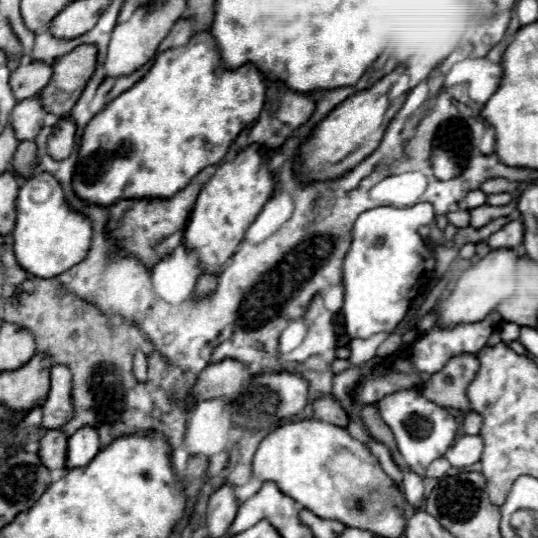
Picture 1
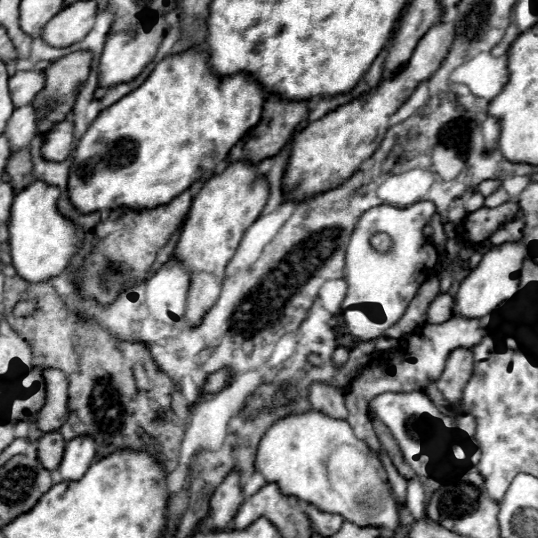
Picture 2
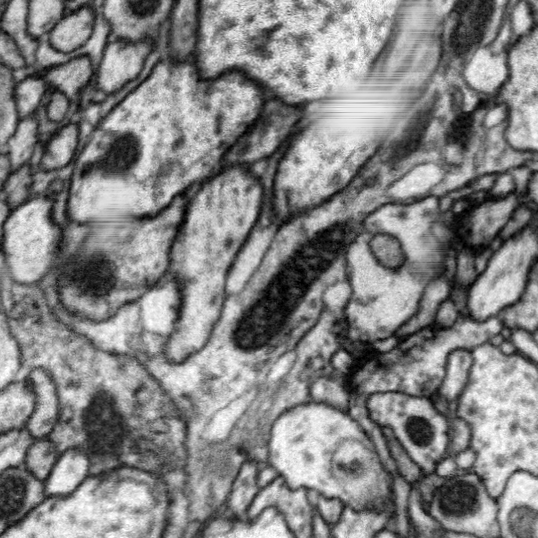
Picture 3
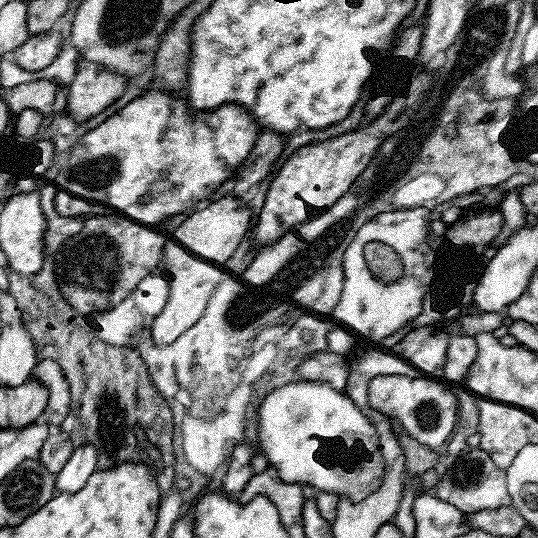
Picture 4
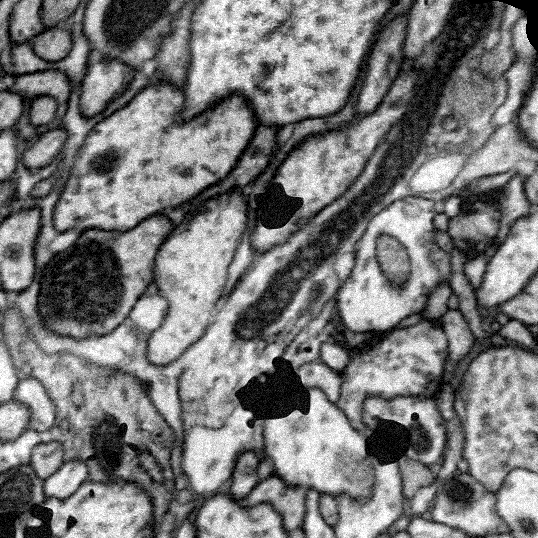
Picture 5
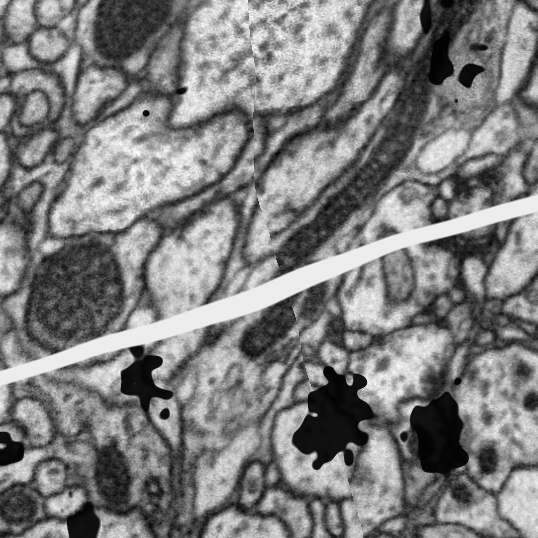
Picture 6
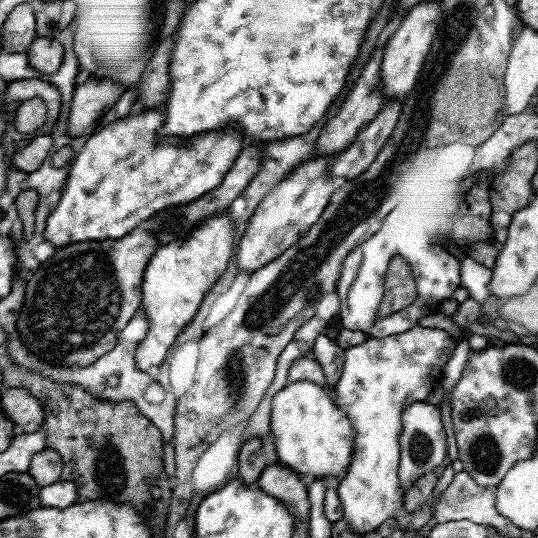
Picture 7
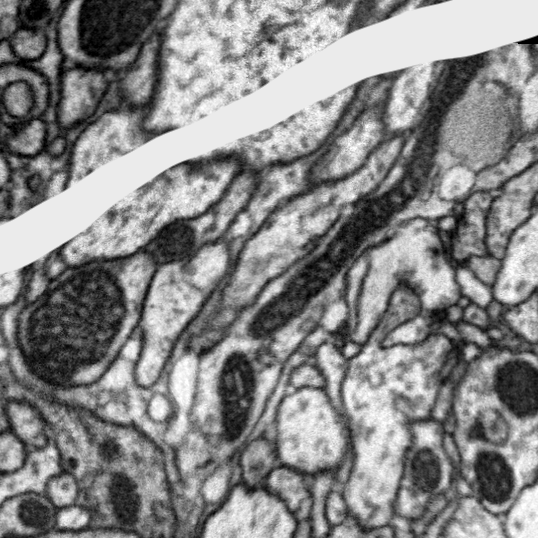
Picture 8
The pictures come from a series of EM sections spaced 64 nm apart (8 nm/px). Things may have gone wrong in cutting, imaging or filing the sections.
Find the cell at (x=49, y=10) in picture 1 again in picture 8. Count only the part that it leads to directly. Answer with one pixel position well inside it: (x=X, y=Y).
(x=2, y=21)

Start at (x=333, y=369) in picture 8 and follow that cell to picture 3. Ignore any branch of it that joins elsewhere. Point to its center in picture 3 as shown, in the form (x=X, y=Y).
(x=343, y=362)

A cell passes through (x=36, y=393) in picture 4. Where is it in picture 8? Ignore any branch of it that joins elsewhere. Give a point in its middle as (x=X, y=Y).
(x=6, y=454)

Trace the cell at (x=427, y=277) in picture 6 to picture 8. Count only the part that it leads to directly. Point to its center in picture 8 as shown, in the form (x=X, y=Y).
(x=416, y=256)

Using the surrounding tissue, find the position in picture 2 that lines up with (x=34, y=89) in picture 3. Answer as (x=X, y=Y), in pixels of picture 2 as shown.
(x=25, y=87)

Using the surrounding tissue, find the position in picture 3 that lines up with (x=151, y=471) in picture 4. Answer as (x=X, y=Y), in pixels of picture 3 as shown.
(x=155, y=487)

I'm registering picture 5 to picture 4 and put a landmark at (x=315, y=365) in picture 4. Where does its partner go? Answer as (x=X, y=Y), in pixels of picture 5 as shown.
(x=312, y=380)

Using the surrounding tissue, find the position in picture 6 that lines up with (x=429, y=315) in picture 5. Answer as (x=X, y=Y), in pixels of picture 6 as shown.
(x=430, y=314)

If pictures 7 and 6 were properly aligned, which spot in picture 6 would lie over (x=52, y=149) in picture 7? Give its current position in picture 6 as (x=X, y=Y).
(x=50, y=145)

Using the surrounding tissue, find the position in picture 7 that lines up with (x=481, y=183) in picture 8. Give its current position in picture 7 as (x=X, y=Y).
(x=480, y=156)

